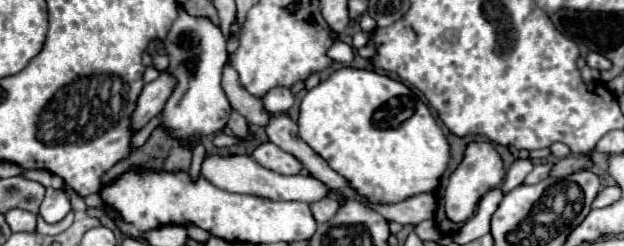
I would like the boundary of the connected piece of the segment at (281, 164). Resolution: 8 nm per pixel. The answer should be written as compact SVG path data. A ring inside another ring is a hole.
M270 141L260 143L260 145L254 149L252 157L254 157L262 167L272 169L272 171L282 173L282 175L296 175L296 173L302 169L302 163L300 163L294 155L282 151L278 145L274 145L274 143L270 143Z

